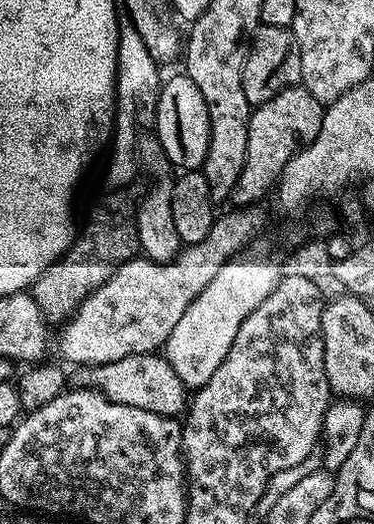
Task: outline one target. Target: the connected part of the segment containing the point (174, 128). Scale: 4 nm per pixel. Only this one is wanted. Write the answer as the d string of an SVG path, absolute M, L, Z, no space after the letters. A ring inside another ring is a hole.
M187 74L172 76L163 81L156 104L156 129L154 135L160 142L163 159L176 170L203 169L206 150L210 142L210 114L206 110L206 98L194 86Z

